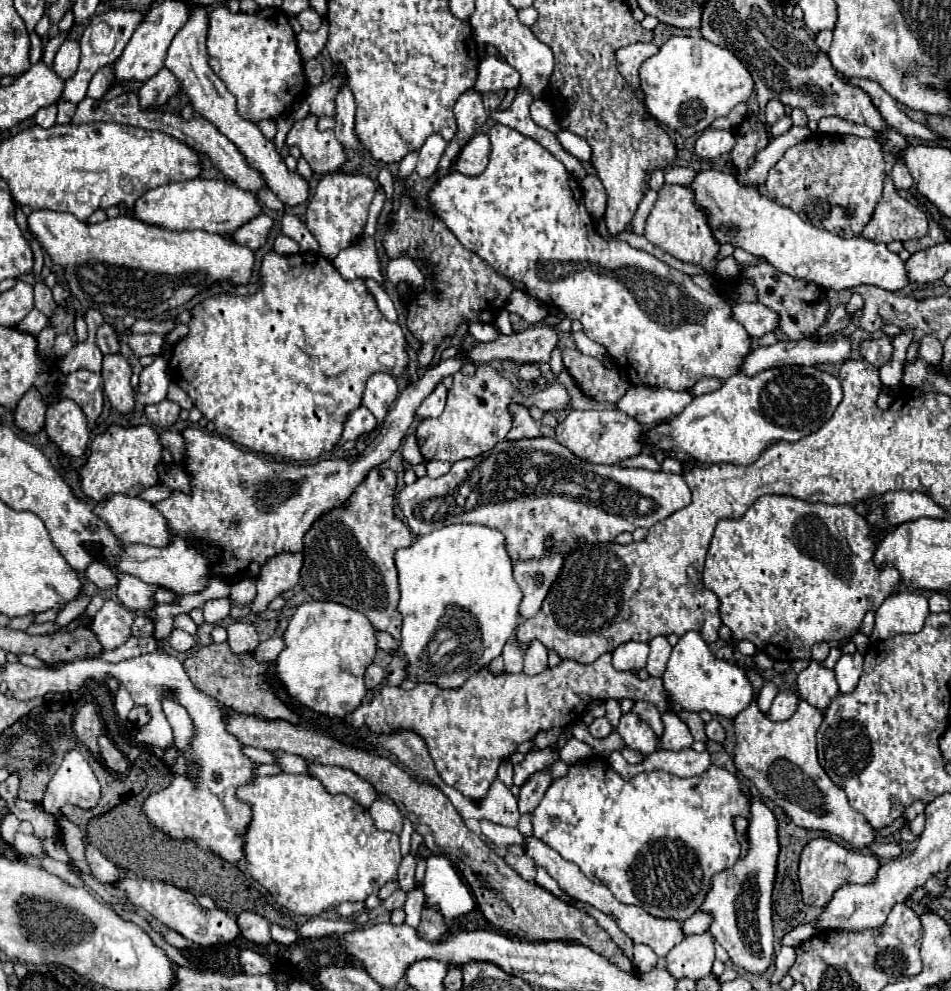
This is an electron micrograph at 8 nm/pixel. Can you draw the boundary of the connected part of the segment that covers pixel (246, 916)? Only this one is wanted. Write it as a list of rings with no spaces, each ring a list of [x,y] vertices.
[[[241,912],[237,916],[237,924],[239,924],[241,934],[247,940],[251,940],[255,944],[267,944],[267,942],[271,942],[269,922],[263,916],[259,916],[255,912]]]

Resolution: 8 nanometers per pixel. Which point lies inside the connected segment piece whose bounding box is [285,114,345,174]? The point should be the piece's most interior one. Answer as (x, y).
(322, 150)

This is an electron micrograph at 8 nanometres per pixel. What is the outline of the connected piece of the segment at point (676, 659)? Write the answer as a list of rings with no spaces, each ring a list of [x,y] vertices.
[[[687,632],[679,638],[677,646],[673,648],[665,674],[661,676],[663,680],[663,688],[667,692],[667,700],[669,700],[669,710],[661,716],[663,720],[663,734],[659,736],[659,746],[663,750],[685,750],[691,748],[693,744],[693,736],[687,728],[687,724],[679,718],[679,712],[701,712],[707,710],[711,714],[719,714],[719,716],[729,716],[735,718],[741,710],[745,710],[753,698],[753,688],[751,682],[747,680],[745,672],[735,666],[729,664],[725,660],[719,660],[709,646],[705,644],[705,640],[701,638],[699,632]]]

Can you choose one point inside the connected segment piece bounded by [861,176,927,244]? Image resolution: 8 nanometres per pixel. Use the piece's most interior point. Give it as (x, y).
(895, 219)

